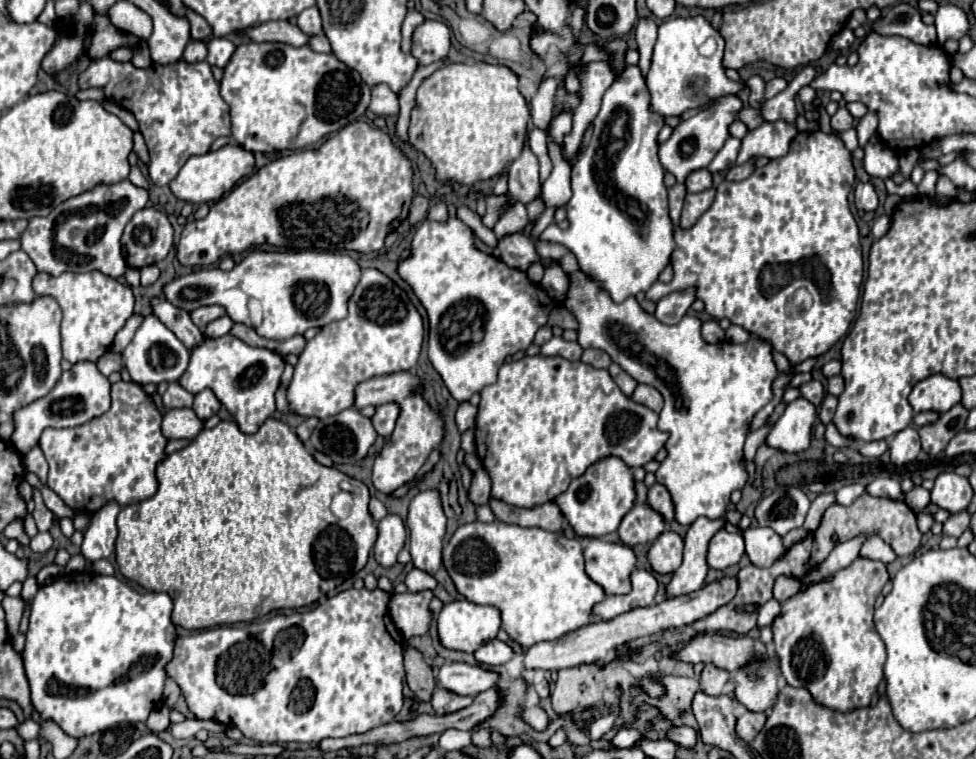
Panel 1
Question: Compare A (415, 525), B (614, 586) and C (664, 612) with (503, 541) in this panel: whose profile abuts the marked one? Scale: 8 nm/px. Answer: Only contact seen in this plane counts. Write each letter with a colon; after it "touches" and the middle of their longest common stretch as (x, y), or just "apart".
A: touches (441, 555)
B: touches (587, 573)
C: touches (560, 636)

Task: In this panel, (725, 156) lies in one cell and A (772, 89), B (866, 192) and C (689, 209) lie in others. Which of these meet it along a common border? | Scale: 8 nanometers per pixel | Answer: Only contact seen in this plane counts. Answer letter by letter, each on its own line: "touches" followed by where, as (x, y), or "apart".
A: apart
B: apart
C: apart

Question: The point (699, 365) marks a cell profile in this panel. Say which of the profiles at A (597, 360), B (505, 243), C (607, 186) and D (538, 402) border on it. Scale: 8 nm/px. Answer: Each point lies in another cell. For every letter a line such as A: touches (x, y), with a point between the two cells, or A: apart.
A: touches (601, 350)
B: touches (537, 252)
C: touches (585, 271)
D: touches (662, 430)

